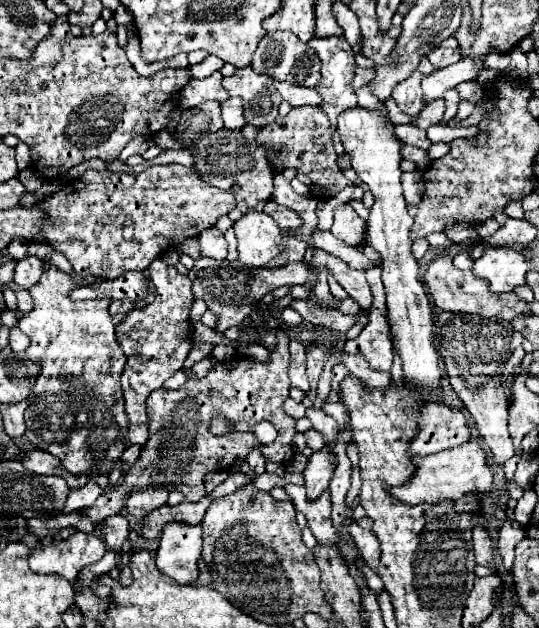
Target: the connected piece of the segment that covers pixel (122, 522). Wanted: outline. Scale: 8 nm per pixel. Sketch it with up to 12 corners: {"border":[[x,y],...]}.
{"border":[[108,519],[102,527],[104,543],[120,553],[128,537],[128,521]]}

